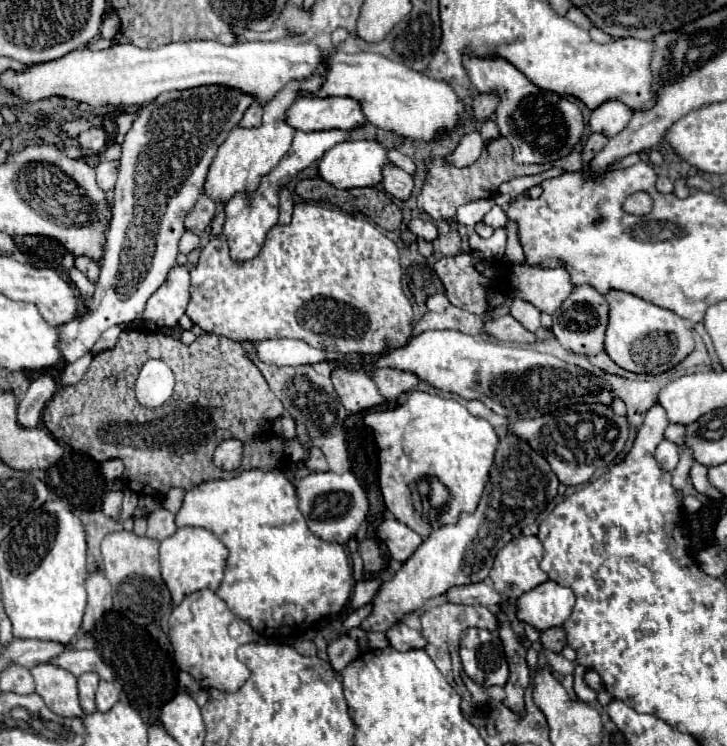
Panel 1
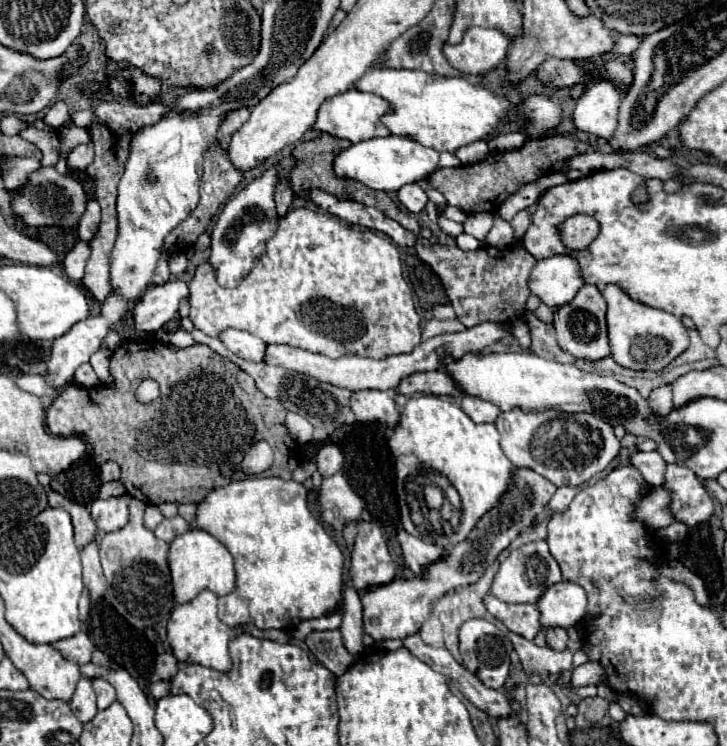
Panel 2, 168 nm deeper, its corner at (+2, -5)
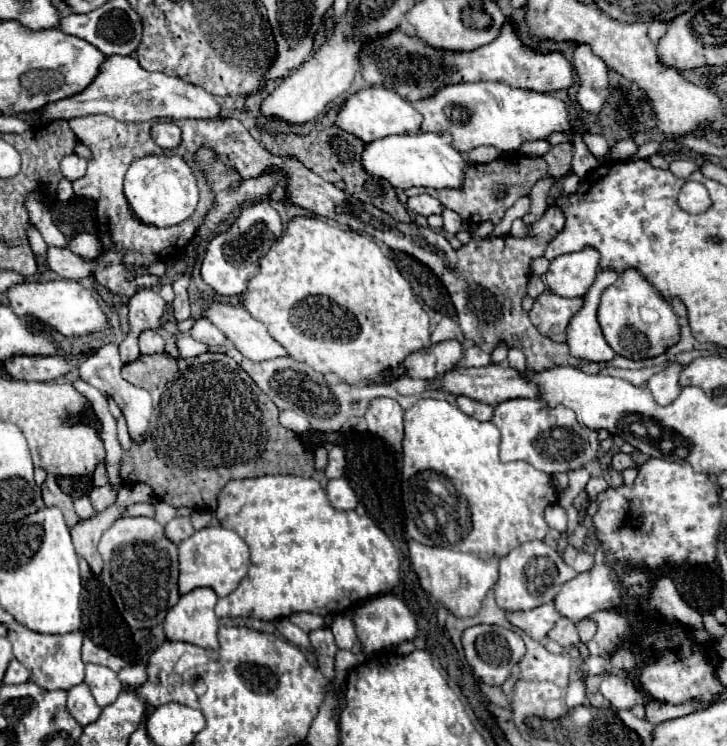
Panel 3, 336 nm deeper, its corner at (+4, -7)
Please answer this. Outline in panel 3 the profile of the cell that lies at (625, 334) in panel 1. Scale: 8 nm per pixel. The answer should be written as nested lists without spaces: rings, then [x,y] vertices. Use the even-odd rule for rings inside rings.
[[[635,268],[619,274],[617,282],[603,290],[597,318],[607,344],[625,358],[643,360],[663,354],[679,340],[679,322],[671,304],[661,296],[655,286]]]

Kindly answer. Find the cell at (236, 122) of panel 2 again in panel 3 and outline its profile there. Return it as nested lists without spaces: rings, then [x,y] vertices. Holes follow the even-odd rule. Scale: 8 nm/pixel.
[[[109,56],[103,62],[99,76],[93,80],[89,88],[83,92],[63,98],[59,102],[45,104],[37,110],[31,120],[39,122],[41,118],[53,120],[71,120],[75,116],[89,116],[89,114],[107,114],[115,120],[123,122],[147,122],[153,118],[215,118],[221,116],[221,106],[215,96],[207,94],[203,88],[189,84],[185,80],[165,76],[163,72],[147,72],[139,66],[137,58],[133,56]]]

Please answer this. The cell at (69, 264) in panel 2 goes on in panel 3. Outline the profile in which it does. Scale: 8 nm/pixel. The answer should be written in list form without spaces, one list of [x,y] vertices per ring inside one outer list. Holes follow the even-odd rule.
[[[83,232],[83,234],[77,234],[75,238],[69,240],[69,250],[77,256],[83,256],[83,258],[97,258],[99,252],[103,250],[103,246],[101,246],[101,240],[97,234]]]

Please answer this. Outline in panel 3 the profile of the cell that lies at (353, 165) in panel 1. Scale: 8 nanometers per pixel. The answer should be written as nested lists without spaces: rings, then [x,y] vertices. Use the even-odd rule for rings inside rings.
[[[401,134],[387,136],[367,144],[363,152],[363,168],[379,178],[389,180],[395,188],[407,190],[411,186],[425,188],[461,188],[463,176],[471,164],[453,146],[451,134]]]

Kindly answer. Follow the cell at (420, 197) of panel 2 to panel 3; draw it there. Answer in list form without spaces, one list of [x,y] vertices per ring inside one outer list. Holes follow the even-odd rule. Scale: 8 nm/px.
[[[429,194],[413,196],[413,198],[409,198],[407,204],[415,214],[421,214],[421,216],[431,216],[431,214],[441,214],[443,212],[443,204],[439,204],[439,200],[435,200]]]

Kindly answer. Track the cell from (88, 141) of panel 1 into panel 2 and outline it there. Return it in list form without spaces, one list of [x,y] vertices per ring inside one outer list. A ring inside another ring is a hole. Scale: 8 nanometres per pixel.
[[[91,142],[75,146],[67,158],[67,164],[71,170],[85,170],[91,162],[93,162],[93,144]]]

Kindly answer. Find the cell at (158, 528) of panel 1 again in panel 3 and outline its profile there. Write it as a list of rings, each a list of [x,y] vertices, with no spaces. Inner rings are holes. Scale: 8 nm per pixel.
[[[183,516],[173,518],[173,520],[165,526],[165,536],[167,536],[171,542],[175,542],[175,544],[179,544],[179,542],[185,540],[185,538],[189,538],[193,532],[195,532],[195,530],[193,530],[193,526],[191,526],[191,518],[183,518]]]

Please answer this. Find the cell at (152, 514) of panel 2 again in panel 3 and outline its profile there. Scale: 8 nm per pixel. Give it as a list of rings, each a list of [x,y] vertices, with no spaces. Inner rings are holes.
[[[159,502],[155,510],[157,510],[157,516],[155,516],[155,518],[157,518],[157,522],[161,522],[163,526],[177,516],[177,508],[175,508],[175,506],[169,506],[169,504],[163,504],[163,502]]]

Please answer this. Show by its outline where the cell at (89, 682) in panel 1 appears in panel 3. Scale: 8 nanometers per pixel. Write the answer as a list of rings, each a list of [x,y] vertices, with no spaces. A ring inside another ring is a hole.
[[[77,684],[67,692],[67,710],[71,712],[71,716],[81,724],[87,726],[91,722],[95,722],[101,714],[99,704],[95,702],[95,698],[91,696],[91,690],[87,688],[87,684]]]

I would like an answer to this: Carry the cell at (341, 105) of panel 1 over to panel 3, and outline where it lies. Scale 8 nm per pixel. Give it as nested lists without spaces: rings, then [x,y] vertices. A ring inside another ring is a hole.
[[[369,86],[365,90],[355,92],[347,98],[343,110],[337,116],[337,126],[343,128],[349,134],[359,136],[363,142],[375,142],[391,134],[419,134],[423,116],[401,96],[397,96],[395,90],[387,90],[383,86]]]

